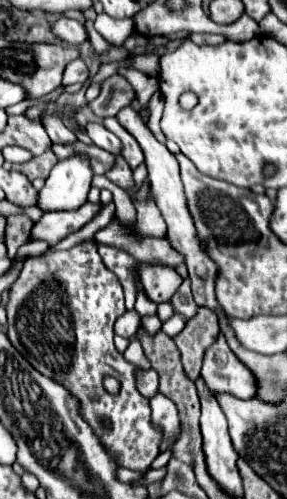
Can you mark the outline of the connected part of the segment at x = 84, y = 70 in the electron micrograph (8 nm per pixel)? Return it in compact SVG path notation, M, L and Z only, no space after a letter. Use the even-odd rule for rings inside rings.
M80 58L69 63L63 73L62 85L84 83L89 77L89 70Z

